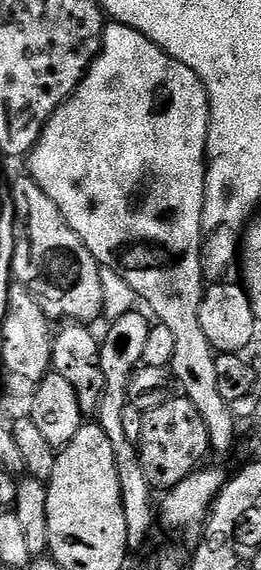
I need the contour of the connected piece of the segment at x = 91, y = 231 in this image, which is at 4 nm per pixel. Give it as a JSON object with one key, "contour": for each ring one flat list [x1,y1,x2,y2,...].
{"contour":[[110,21,107,22,106,32,102,38,102,48,98,56,94,58,94,63,90,66,90,72,83,77,78,88,62,102,60,109,56,109,56,113,52,113,52,117,42,130,40,141,30,152,28,156,30,171,28,171,28,175,29,178,36,181,36,185,40,185,40,189,44,189,44,193,48,193,48,197,52,197,52,201,56,201,56,209,62,211,64,221,68,221,68,225,77,233,80,241,84,241,84,245,92,253,92,257,96,257,99,265,103,268,113,268,118,271,124,281,134,290,137,298,151,307,149,310,152,312,153,318,172,329,176,349,175,356,172,357,168,367,172,372,173,382,175,384,178,382,182,386,181,394,190,399,192,405,196,405,196,409,200,409,200,415,204,417,204,423,208,425,210,450,216,456,217,454,224,454,234,443,235,408,226,403,224,397,220,397,220,389,218,389,216,382,218,355,208,341,208,337,204,337,204,329,200,325,200,305,204,294,200,255,204,240,202,219,204,220,206,215,206,188,208,186,206,142,208,141,209,132,210,102,200,77,196,77,196,73,192,73,192,69,188,69,188,65,168,57,168,53,164,53,164,49,160,49,152,41,148,41,148,37,144,37,144,33,140,33,123,23]]}

